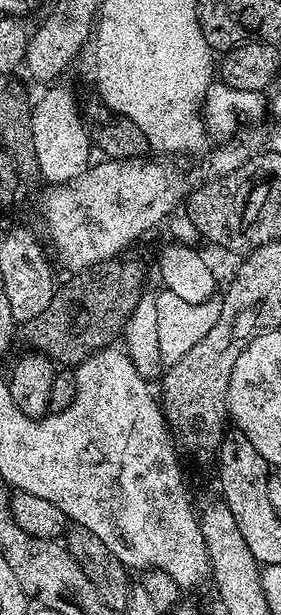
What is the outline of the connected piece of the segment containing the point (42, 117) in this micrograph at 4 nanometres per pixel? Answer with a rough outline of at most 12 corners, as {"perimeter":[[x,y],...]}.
{"perimeter":[[54,83],[30,120],[39,174],[79,177],[92,142],[78,97]]}

